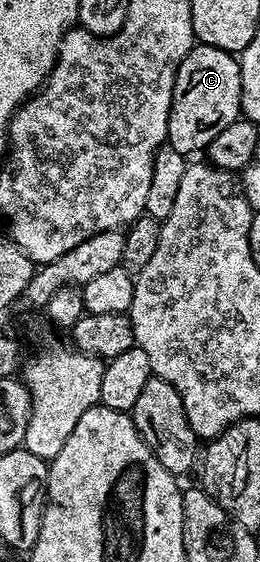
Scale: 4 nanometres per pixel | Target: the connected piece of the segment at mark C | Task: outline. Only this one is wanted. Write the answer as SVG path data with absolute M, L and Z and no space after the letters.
M196 44L185 55L185 59L179 65L179 70L175 76L175 86L173 87L173 99L171 100L171 110L169 111L169 123L167 124L166 144L172 149L181 151L184 155L192 155L198 151L206 150L209 143L229 123L240 120L240 105L242 103L242 75L239 70L240 62L232 54L218 49L212 45Z

